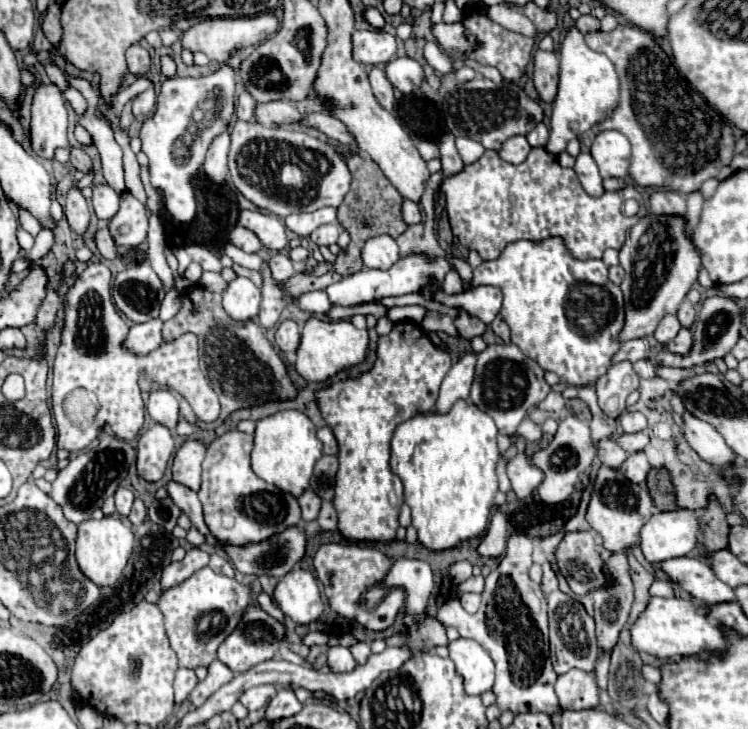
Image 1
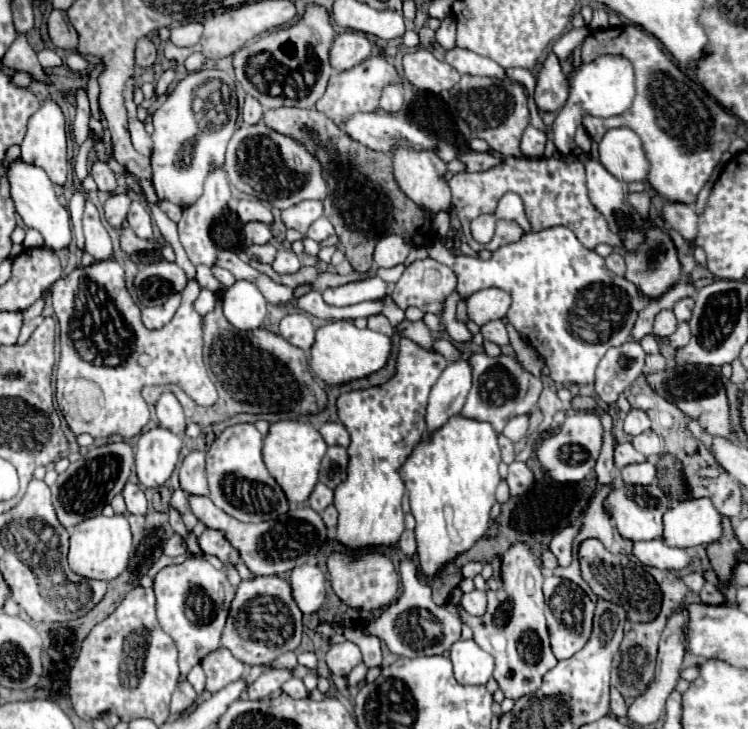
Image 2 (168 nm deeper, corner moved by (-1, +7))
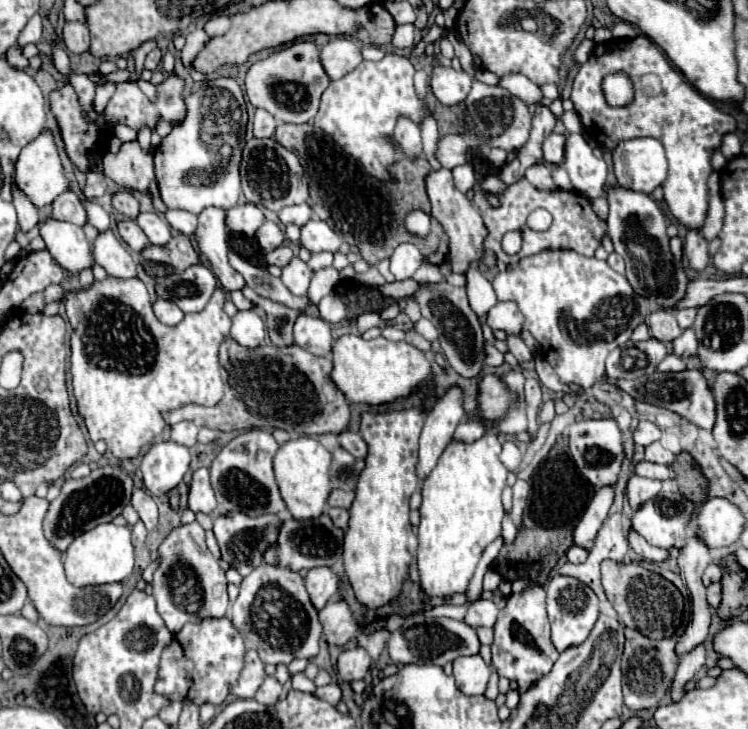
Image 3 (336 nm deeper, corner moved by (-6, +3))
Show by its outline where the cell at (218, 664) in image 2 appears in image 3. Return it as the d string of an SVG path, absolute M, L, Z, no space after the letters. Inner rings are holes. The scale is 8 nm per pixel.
M249 649L245 653L245 659L243 659L243 669L241 669L241 675L239 675L239 681L235 685L235 689L231 689L231 695L235 697L253 697L255 691L259 689L259 685L263 683L265 679L265 671L263 671L263 663L259 659L259 655Z

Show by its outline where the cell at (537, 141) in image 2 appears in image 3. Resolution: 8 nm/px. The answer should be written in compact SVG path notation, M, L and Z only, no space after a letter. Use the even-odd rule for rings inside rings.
M551 133L551 135L543 141L543 159L545 159L547 163L559 165L559 163L563 161L563 147L565 147L565 135Z

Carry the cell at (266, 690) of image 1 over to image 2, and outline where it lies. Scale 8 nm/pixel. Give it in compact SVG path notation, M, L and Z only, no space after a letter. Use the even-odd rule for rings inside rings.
M268 669L248 689L250 699L264 699L280 691L282 683L292 677L292 669Z

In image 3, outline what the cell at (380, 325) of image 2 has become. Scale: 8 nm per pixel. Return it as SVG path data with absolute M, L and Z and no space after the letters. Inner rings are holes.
M414 331L407 332L406 342L414 345L415 347L424 352L431 350L431 343Z

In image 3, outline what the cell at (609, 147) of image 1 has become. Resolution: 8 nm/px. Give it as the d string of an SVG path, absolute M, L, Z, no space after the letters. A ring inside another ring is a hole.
M653 137L621 141L613 149L613 171L621 187L651 193L667 177L663 145Z

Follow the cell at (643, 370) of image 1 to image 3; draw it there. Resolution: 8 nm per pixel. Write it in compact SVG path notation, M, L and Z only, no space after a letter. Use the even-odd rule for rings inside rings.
M667 355L659 363L659 371L683 371L683 369L685 369L685 363L677 355Z

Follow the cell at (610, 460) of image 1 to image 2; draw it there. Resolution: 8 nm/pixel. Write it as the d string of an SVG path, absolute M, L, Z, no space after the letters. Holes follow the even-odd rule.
M622 443L622 445L616 445L614 449L614 463L618 469L626 467L626 465L632 465L632 463L644 463L646 457L642 453L638 453L632 443Z

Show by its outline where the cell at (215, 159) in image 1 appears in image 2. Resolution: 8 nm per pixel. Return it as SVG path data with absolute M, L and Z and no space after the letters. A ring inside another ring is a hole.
M214 169L214 173L210 173L210 177L206 179L202 197L200 197L194 205L190 205L188 209L184 209L182 219L178 221L180 243L182 243L182 247L186 249L186 255L188 255L188 259L190 259L194 265L208 265L208 267L214 267L214 265L216 265L218 249L214 247L214 241L212 241L212 237L210 237L210 225L212 225L216 219L222 217L222 213L224 213L228 201L230 201L230 183L228 183L226 171L224 171L224 169Z

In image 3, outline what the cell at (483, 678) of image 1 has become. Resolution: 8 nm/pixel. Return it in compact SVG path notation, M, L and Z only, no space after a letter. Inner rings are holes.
M481 655L457 657L453 661L453 675L457 687L465 695L483 695L491 677L491 667L485 663Z

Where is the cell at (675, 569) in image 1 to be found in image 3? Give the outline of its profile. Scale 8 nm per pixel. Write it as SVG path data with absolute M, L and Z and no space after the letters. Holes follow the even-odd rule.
M629 531L629 545L631 549L645 561L653 561L653 563L661 563L665 559L669 559L669 551L667 549L659 549L659 547L653 547L649 545L639 533L635 531Z

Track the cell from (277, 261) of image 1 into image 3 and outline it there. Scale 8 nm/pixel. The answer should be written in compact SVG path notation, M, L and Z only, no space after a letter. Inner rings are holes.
M293 257L289 265L285 265L281 269L281 281L285 283L285 287L295 293L295 295L305 295L309 281L311 281L311 269L307 267L305 261L301 261L299 257Z

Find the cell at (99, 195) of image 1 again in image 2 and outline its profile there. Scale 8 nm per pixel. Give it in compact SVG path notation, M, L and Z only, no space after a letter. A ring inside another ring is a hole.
M114 193L114 197L108 197L108 201L104 205L104 213L106 213L108 223L114 229L120 229L124 225L124 221L126 221L128 209L130 209L130 197L128 195Z

